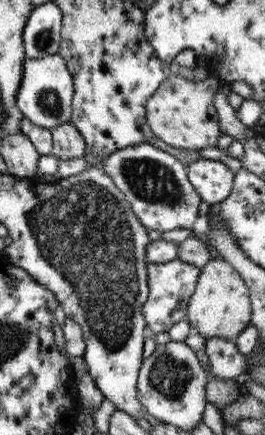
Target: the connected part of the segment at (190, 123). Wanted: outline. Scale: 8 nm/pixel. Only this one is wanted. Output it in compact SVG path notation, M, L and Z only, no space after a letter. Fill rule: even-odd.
M170 74L145 102L147 125L157 138L174 148L197 151L208 146L217 146L221 132L213 96L223 84L224 81L218 76L208 75L203 81L191 81L181 75Z

